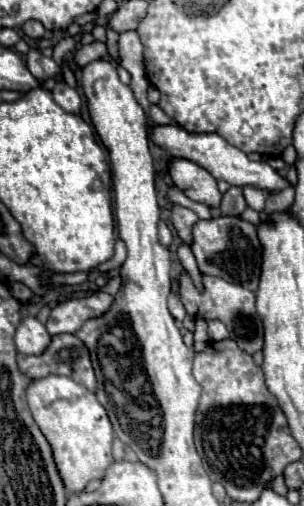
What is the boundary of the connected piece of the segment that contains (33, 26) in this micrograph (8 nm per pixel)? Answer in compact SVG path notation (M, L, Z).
M28 20L28 22L22 26L22 30L24 30L26 36L30 36L30 38L34 38L34 40L40 40L40 38L46 34L44 26L42 26L38 20Z

